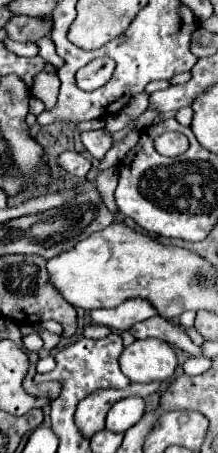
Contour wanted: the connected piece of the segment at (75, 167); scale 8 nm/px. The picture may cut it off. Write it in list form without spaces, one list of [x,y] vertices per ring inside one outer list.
[[[63,151],[59,155],[59,163],[61,167],[65,169],[65,173],[69,175],[79,175],[79,177],[85,177],[91,169],[91,161],[85,159],[81,153],[77,151]]]

